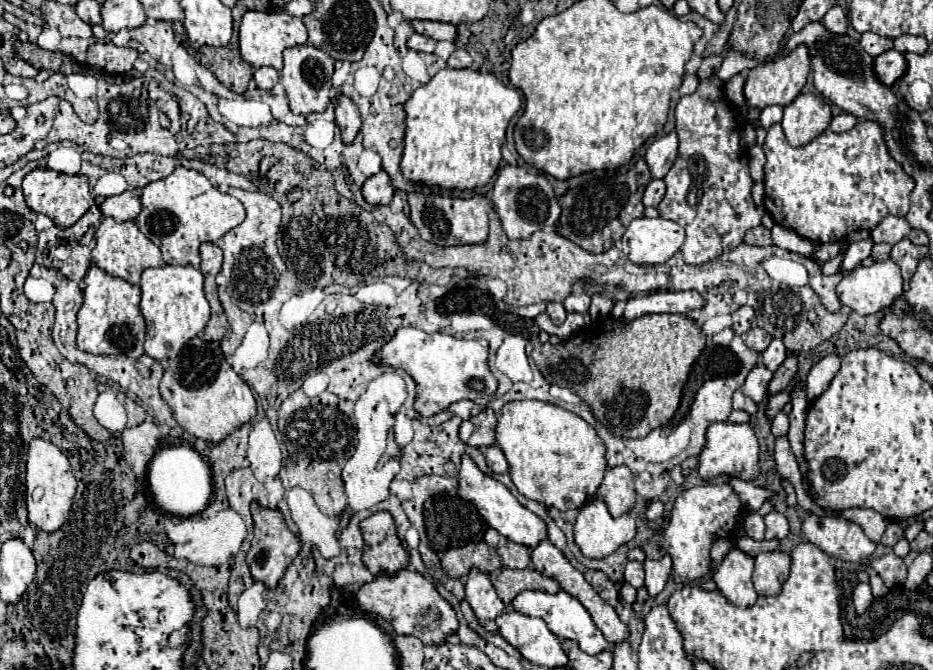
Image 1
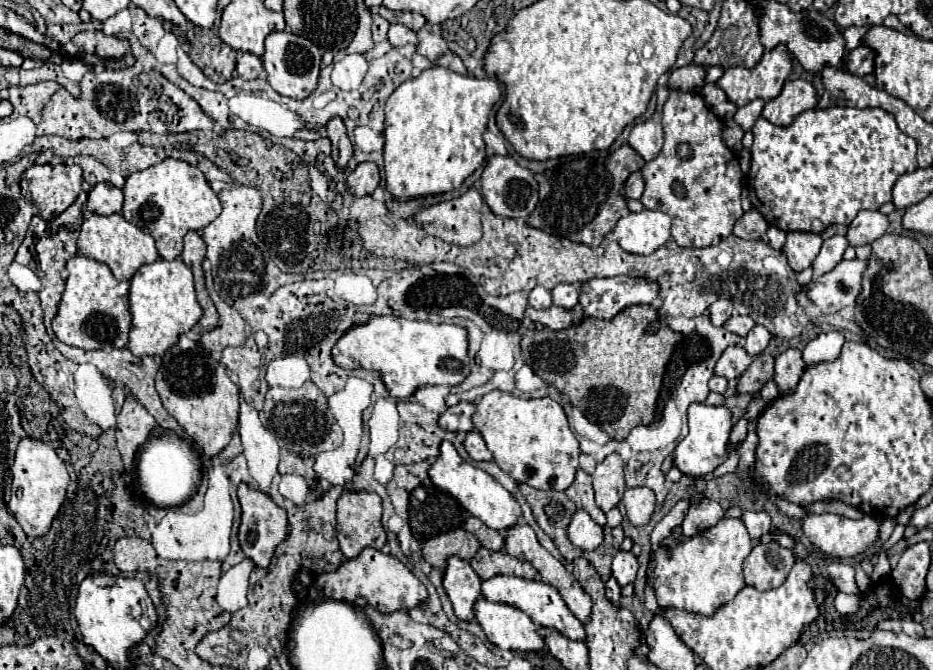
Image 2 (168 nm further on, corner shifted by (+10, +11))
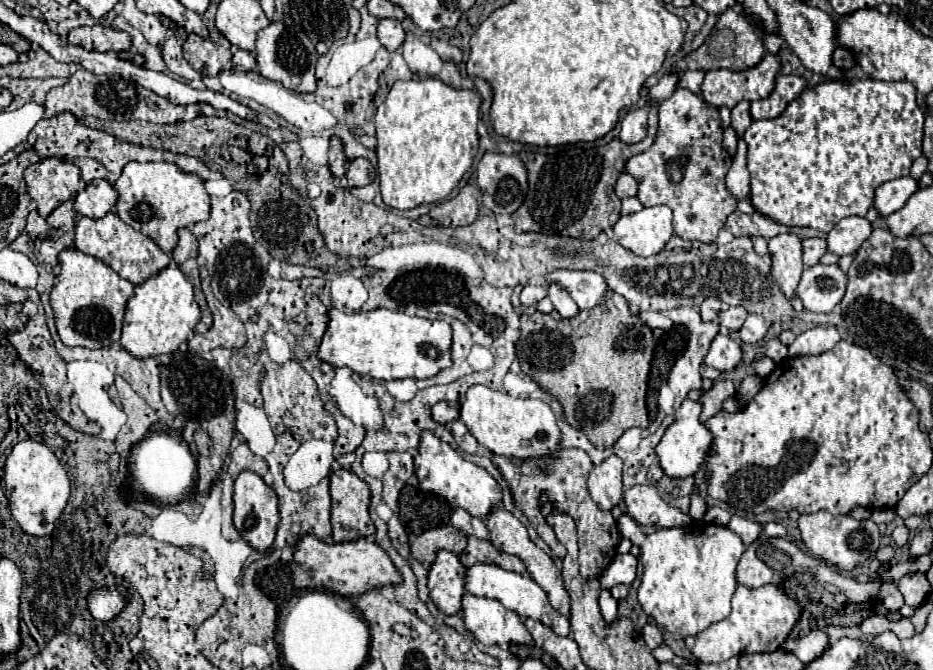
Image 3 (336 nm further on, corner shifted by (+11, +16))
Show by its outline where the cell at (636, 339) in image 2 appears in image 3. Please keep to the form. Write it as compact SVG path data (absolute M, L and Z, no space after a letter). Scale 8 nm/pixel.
M608 292L604 304L590 310L580 310L578 316L574 316L572 320L556 322L552 316L542 312L536 312L532 316L522 314L520 320L522 334L516 342L516 350L522 370L544 390L558 398L558 402L564 408L566 420L574 428L582 430L596 448L610 448L624 434L624 430L632 426L646 428L650 424L646 410L648 376L656 342L664 332L648 328L640 316L632 314L624 296Z

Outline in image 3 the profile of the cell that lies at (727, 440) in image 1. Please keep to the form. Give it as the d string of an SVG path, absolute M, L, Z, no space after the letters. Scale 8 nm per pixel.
M684 400L682 406L678 408L676 422L666 430L664 438L656 446L656 454L660 458L660 466L664 474L672 478L686 478L686 476L694 476L704 466L704 460L708 456L714 436L706 428L706 424L700 422L700 412L702 412L700 402L694 402L694 400Z

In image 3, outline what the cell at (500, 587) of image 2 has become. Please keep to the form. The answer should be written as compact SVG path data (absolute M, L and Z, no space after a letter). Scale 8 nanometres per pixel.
M476 564L476 566L468 568L464 588L466 588L466 592L470 592L474 596L486 596L486 598L500 600L508 610L518 612L522 618L532 618L532 620L538 620L538 622L550 626L558 636L570 636L570 620L566 616L562 616L560 612L556 612L556 608L552 608L546 592L532 580L530 574L508 572L496 564Z

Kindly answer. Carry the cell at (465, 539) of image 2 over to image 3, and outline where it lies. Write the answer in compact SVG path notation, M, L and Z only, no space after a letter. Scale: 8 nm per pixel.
M438 526L432 530L426 530L424 534L420 534L414 542L412 542L412 556L422 562L424 566L432 566L436 560L436 552L440 550L448 550L452 554L460 554L466 548L466 540L468 536L464 532L460 532L454 526Z

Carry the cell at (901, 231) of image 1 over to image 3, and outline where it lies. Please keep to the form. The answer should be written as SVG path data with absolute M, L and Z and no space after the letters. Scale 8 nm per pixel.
M848 216L840 220L830 232L828 232L828 252L834 252L838 256L854 254L862 242L872 234L872 222L862 216Z

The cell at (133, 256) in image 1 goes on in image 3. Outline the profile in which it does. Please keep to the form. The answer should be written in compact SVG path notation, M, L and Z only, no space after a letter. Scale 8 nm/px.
M108 212L104 218L86 218L82 216L76 224L76 250L94 256L98 260L102 260L104 264L108 264L120 278L132 282L132 284L142 284L148 276L156 274L158 270L168 266L168 256L158 248L158 244L144 236L142 232L134 230L132 226L124 224L118 214Z

